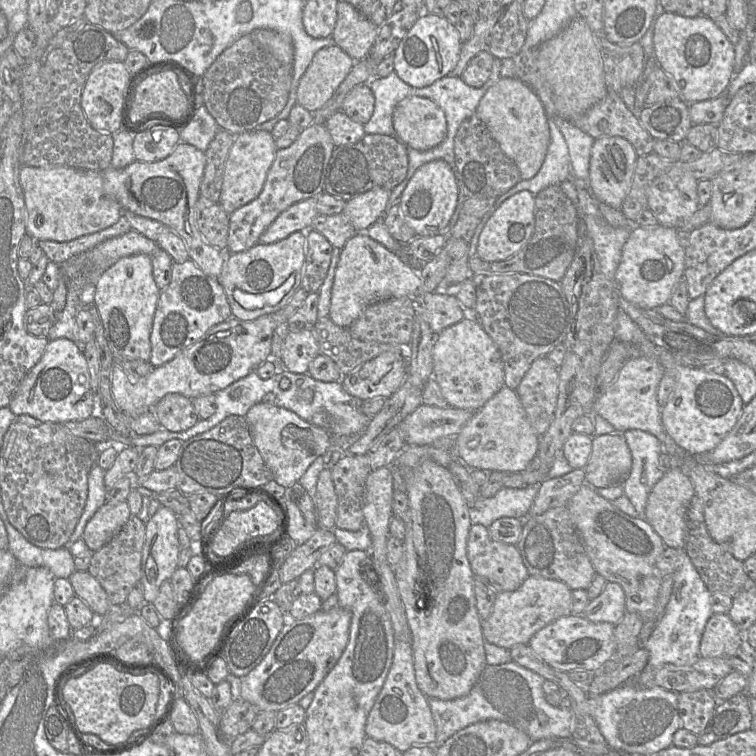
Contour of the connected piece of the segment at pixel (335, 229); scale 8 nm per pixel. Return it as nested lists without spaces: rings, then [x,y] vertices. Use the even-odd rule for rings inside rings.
[[[342,213],[333,215],[317,215],[310,229],[323,234],[335,247],[342,249],[346,242],[357,233],[349,219]]]

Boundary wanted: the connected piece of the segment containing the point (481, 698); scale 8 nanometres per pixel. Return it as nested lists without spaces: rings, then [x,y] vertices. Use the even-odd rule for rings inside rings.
[[[516,662],[486,665],[471,691],[452,700],[428,698],[436,725],[435,748],[458,731],[478,722],[499,720],[526,733],[532,742],[549,738],[570,738],[574,731],[575,713],[569,709],[554,707],[546,701],[541,675],[520,666]]]

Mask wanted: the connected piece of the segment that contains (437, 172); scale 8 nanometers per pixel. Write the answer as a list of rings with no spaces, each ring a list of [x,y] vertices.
[[[437,159],[425,163],[416,170],[399,200],[400,211],[405,223],[417,236],[444,234],[459,196],[456,175],[453,168],[444,160]]]

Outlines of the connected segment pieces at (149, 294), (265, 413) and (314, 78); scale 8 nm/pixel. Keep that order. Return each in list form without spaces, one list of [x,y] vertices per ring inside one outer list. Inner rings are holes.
[[[137,254],[120,258],[103,272],[96,282],[94,305],[104,327],[114,357],[149,361],[150,335],[161,290],[153,278],[152,257]]]
[[[257,403],[245,415],[253,442],[271,471],[273,480],[287,488],[298,482],[310,465],[331,445],[331,434],[274,404]]]
[[[336,44],[318,50],[297,89],[297,103],[316,112],[333,96],[355,61]]]

